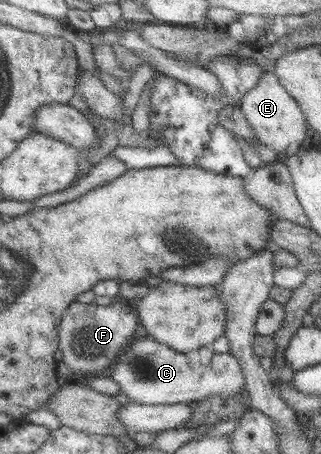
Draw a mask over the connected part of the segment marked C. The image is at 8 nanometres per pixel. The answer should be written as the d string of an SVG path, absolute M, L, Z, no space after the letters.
M149 336L133 342L115 361L105 376L116 381L121 392L140 404L193 403L210 395L232 396L248 388L240 361L231 353L215 354L214 360L206 366L192 362L185 353L177 352Z

